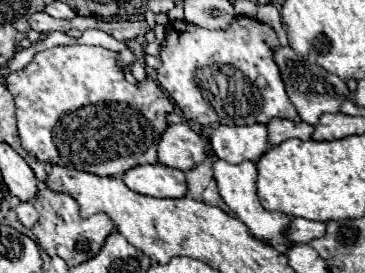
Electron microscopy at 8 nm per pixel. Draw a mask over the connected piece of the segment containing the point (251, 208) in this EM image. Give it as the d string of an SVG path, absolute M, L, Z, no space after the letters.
M216 160L214 162L214 178L218 182L218 190L222 200L226 202L226 206L238 216L238 220L242 220L248 228L248 232L256 238L262 240L264 244L276 248L276 246L284 246L284 248L292 248L294 242L286 240L286 228L290 226L292 216L282 214L282 212L270 212L264 210L258 196L256 196L256 164L246 160L240 164L226 164L224 160Z

